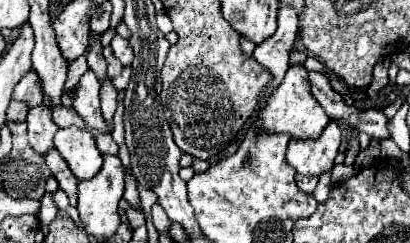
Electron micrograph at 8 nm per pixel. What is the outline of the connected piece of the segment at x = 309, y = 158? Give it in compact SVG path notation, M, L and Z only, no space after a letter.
M329 122L317 140L291 140L287 148L287 162L303 176L321 176L333 168L339 152L341 130L337 122Z

